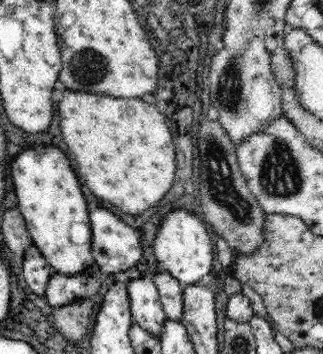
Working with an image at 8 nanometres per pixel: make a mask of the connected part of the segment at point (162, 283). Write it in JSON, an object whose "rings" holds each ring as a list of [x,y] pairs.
{"rings":[[[157,270],[153,275],[153,282],[157,287],[162,307],[166,317],[179,321],[183,312],[183,288],[176,278],[168,272]]]}

